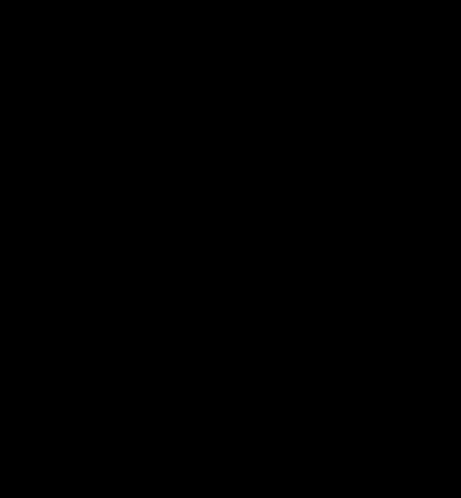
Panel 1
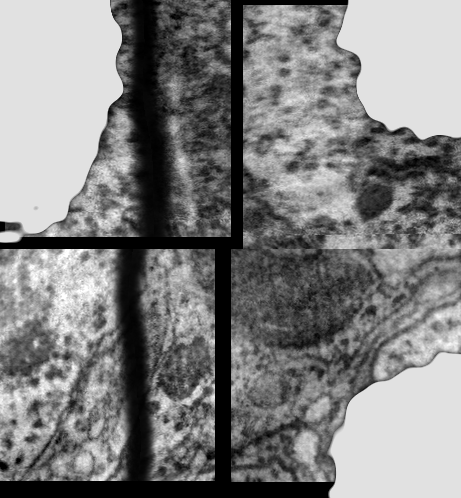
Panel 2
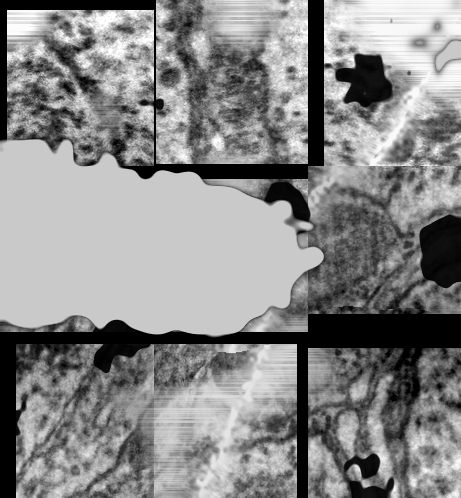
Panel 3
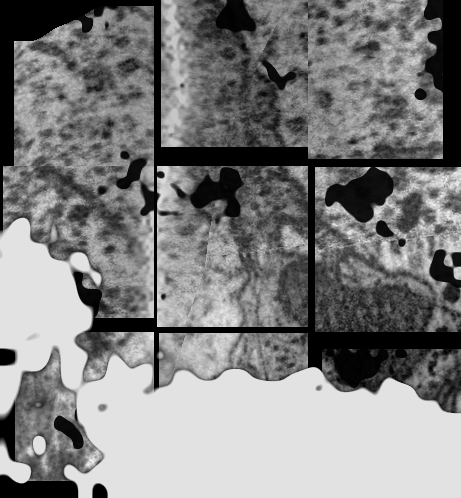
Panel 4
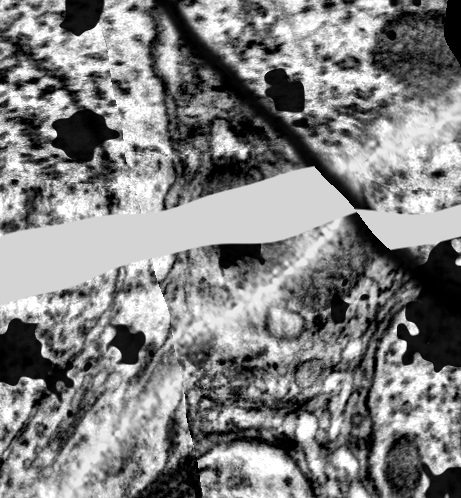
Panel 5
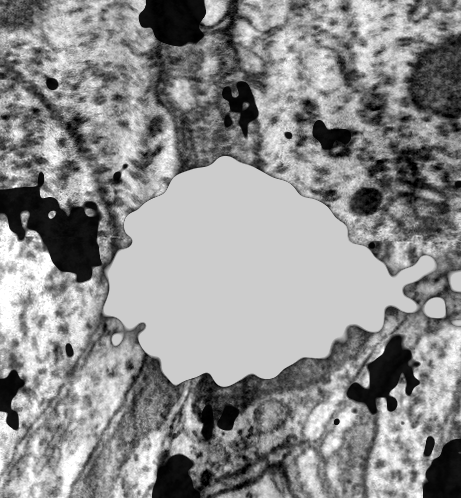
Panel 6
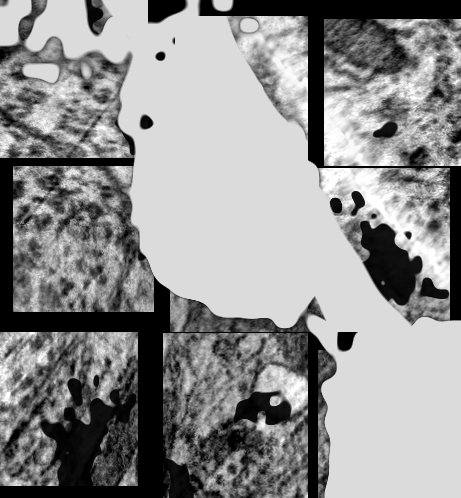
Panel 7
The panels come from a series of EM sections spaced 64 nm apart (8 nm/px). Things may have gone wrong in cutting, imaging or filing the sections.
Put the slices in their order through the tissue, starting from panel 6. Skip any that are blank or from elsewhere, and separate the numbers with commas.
6, 3, 2, 4, 5, 7

